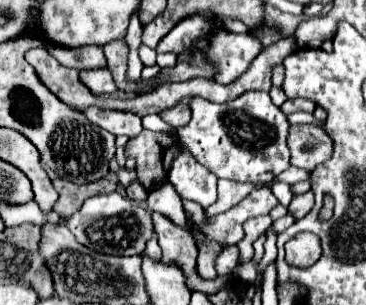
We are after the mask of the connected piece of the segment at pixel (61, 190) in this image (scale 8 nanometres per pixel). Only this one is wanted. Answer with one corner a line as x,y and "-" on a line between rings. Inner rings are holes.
54,178
52,186
58,192
58,200
54,204
52,210
56,210
60,214
60,224
64,224
64,220
68,220
74,212
78,212
78,208
82,206
82,202
94,194
106,194
116,190
114,182
108,180
100,180
94,184
86,184
86,186
76,186
70,184
70,180
62,180
62,178

